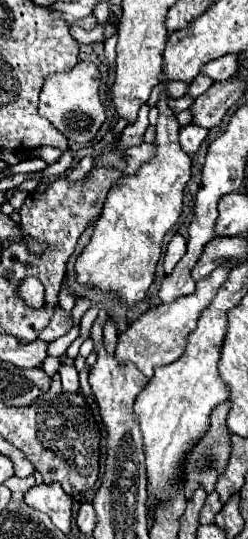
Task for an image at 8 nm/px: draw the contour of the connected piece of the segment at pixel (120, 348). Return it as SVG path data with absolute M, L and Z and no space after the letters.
M220 266L210 278L204 278L198 282L198 290L192 296L178 298L178 302L172 302L172 306L156 306L144 312L138 320L134 320L120 336L118 336L118 346L116 346L116 358L118 362L132 362L138 366L138 370L146 376L154 376L154 368L162 364L170 364L178 360L182 346L186 346L186 336L194 330L198 316L206 308L206 304L214 298L216 290L226 282L230 272L230 266Z

